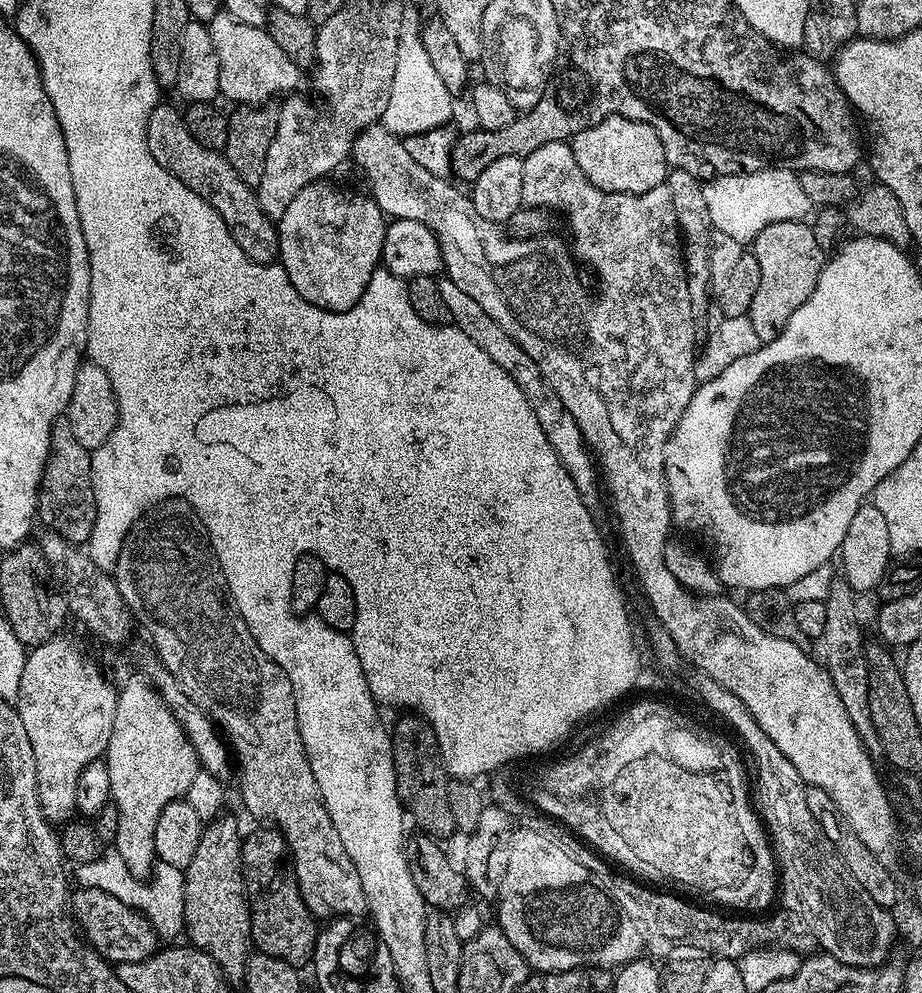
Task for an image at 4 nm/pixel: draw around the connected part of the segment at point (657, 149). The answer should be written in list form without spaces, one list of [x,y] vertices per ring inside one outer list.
[[[607,116],[602,122],[582,130],[572,137],[572,149],[578,166],[594,186],[603,192],[642,194],[665,183],[670,171],[662,138],[646,122],[621,116]]]

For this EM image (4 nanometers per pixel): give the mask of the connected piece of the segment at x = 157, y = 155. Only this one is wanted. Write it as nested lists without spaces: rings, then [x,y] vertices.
[[[167,102],[156,105],[148,119],[148,145],[150,154],[168,172],[172,172],[190,190],[194,190],[205,200],[210,201],[214,210],[228,224],[233,238],[242,246],[250,259],[259,264],[273,263],[280,254],[280,233],[277,225],[262,210],[260,199],[256,197],[256,188],[242,182],[230,166],[223,151],[215,152],[202,146],[186,130],[181,109],[171,108]]]

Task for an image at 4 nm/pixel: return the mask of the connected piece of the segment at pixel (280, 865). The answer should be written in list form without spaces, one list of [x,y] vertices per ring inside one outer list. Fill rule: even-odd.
[[[267,827],[256,828],[249,836],[247,833],[240,846],[252,942],[259,951],[274,958],[282,958],[282,962],[297,966],[307,965],[316,948],[318,920],[308,909],[300,893],[286,838],[279,828]]]

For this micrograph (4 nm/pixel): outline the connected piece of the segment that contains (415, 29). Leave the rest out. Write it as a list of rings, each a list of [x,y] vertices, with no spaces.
[[[405,23],[398,38],[398,58],[394,66],[394,82],[390,82],[390,102],[382,117],[384,129],[401,138],[417,136],[435,128],[445,127],[452,116],[454,95],[434,70],[421,36],[421,25]]]

